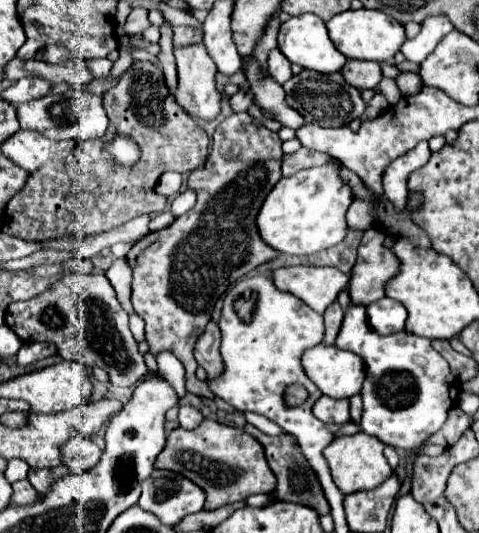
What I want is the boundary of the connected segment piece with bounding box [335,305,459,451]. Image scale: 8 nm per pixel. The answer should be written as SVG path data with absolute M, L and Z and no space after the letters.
M351 305L345 311L335 347L353 351L365 361L367 377L361 389L361 429L365 433L379 437L385 445L413 451L443 427L449 409L457 403L459 381L451 373L447 361L431 347L429 339L405 331L387 337L377 335L369 327L365 307Z

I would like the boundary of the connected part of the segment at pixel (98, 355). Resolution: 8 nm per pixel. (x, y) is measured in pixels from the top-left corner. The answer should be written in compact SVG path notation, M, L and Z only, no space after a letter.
M69 273L63 279L55 281L45 293L11 303L5 311L5 323L19 335L21 341L51 341L57 345L59 355L67 361L79 361L81 365L97 365L109 373L109 381L119 387L133 387L149 369L143 361L143 355L137 349L137 341L129 331L129 319L123 311L121 303L117 301L115 289L111 287L109 279L103 273L91 273L91 275L79 275Z

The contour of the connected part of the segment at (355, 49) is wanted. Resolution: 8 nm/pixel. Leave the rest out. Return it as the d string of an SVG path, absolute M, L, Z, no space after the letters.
M349 9L343 11L327 21L327 31L333 45L347 57L347 59L361 59L361 61L389 61L399 51L405 41L405 29L397 21L391 21L383 11L375 9Z

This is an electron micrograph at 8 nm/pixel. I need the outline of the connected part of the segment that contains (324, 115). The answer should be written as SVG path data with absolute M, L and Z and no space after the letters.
M303 69L299 75L293 75L285 85L287 93L287 103L297 109L307 123L317 123L323 127L343 127L349 125L353 119L361 117L365 111L365 103L359 95L359 89L347 85L343 81L341 73L317 73L317 71L307 71Z

